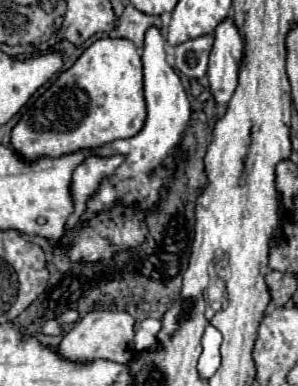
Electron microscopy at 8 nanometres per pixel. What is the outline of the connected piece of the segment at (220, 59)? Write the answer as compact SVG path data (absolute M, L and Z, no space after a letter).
M226 19L216 27L214 39L208 63L208 81L216 105L226 107L238 87L238 69L244 45L232 19Z

